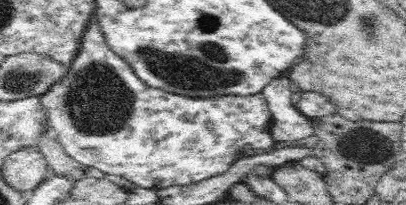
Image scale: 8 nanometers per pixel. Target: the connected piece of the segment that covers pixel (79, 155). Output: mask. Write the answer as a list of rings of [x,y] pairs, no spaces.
[[[92,21],[83,33],[79,52],[69,65],[66,75],[38,97],[38,102],[45,112],[45,124],[51,128],[67,156],[84,167],[97,168],[104,175],[120,176],[146,189],[186,186],[224,172],[237,160],[237,154],[245,144],[259,142],[259,148],[271,148],[276,143],[265,129],[272,120],[272,114],[262,93],[246,99],[221,96],[218,99],[197,100],[147,88],[144,83],[135,80],[129,67],[107,48]]]

